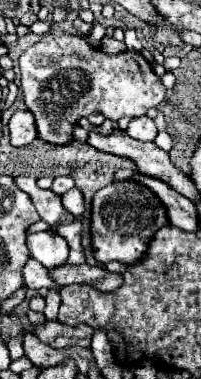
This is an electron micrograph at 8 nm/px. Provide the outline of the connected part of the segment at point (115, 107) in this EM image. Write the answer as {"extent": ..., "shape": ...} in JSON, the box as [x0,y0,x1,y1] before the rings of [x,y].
{"extent":[20,30,166,144],"shape":[[[56,30],[44,36],[38,44],[30,46],[20,56],[20,86],[24,92],[24,102],[36,118],[38,136],[52,144],[68,144],[72,140],[72,126],[82,116],[90,116],[96,110],[100,110],[100,114],[104,114],[110,120],[118,120],[122,116],[132,118],[132,116],[142,116],[150,108],[160,106],[160,102],[166,98],[166,86],[162,84],[160,76],[138,52],[126,50],[112,56],[112,54],[104,54],[100,48],[94,48],[94,46],[86,46],[86,50],[78,50],[78,36],[70,36],[70,34],[62,38],[56,52]]]}

